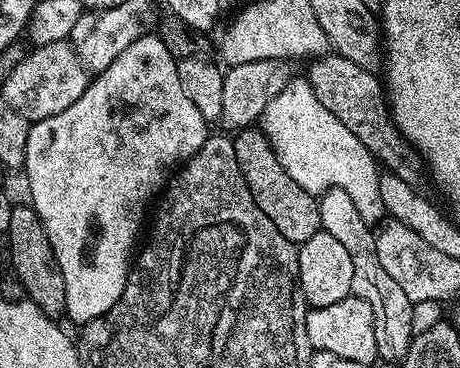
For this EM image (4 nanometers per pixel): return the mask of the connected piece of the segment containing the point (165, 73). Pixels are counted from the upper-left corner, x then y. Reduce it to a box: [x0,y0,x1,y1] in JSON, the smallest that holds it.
[23,33,211,325]

